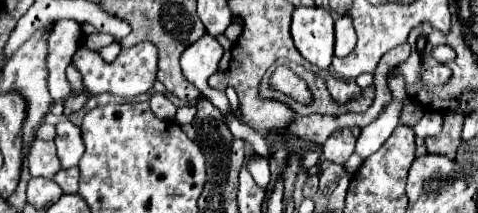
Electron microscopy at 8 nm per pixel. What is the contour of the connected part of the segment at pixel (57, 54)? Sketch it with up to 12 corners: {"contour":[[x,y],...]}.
{"contour":[[60,19],[48,33],[48,89],[54,101],[70,97],[66,67],[82,31]]}

